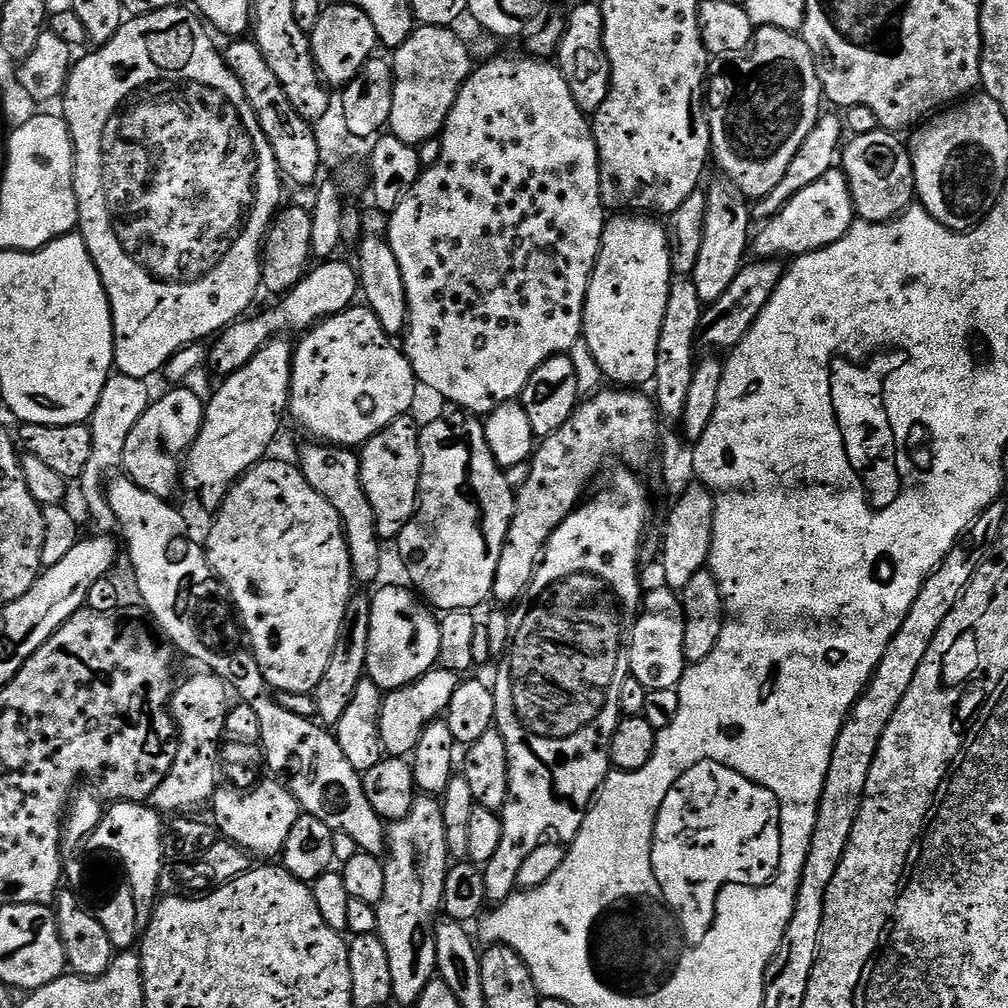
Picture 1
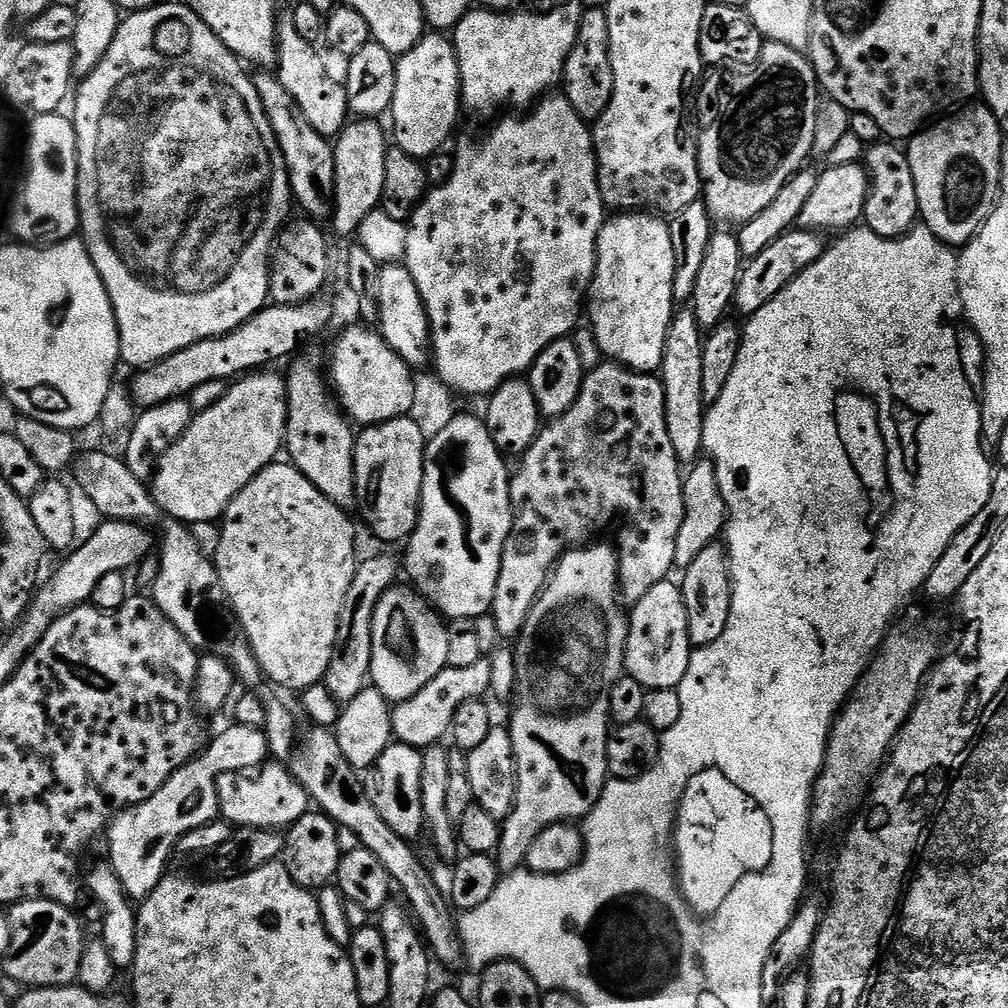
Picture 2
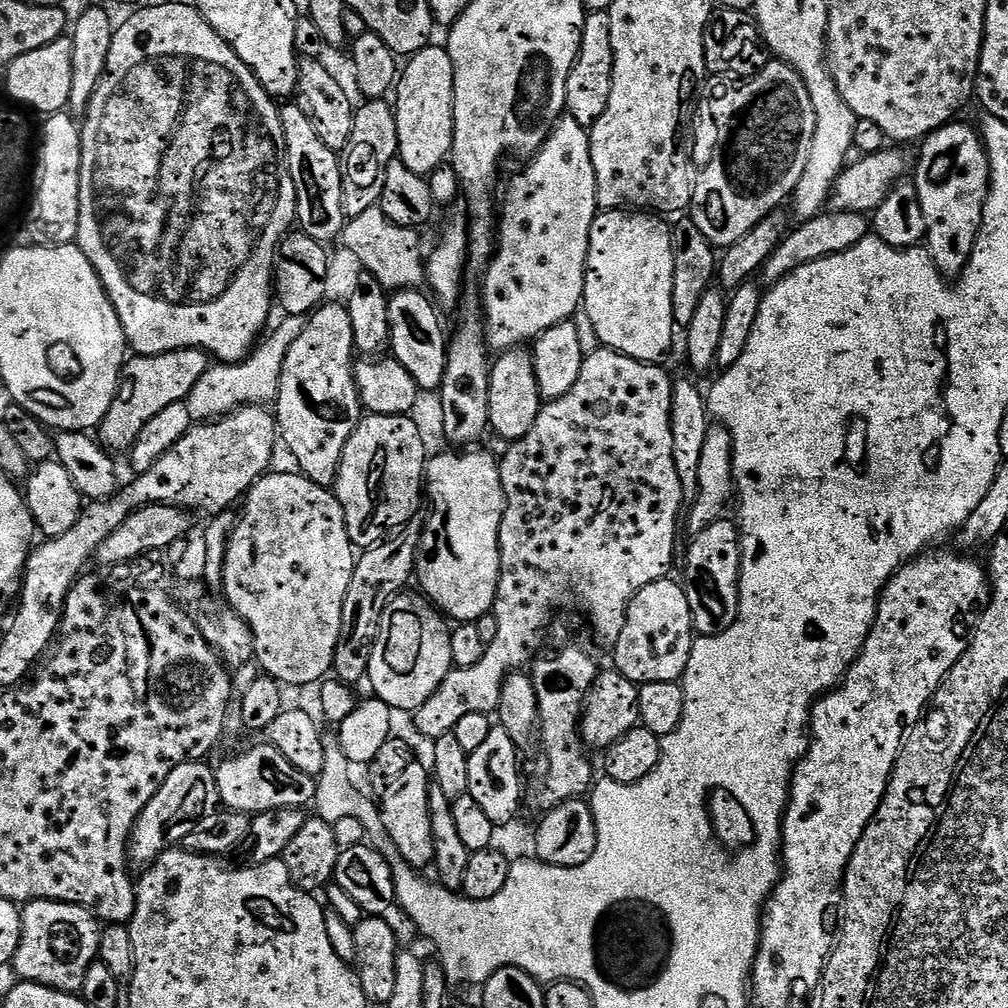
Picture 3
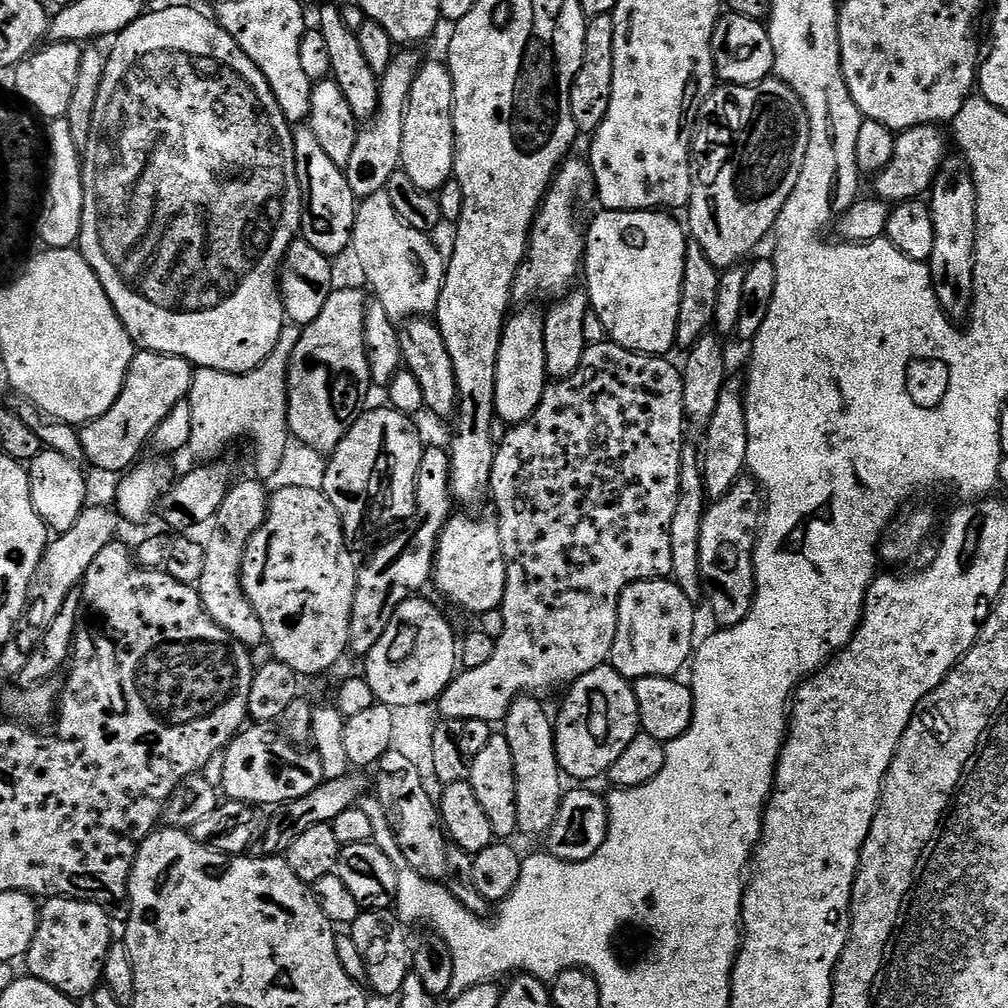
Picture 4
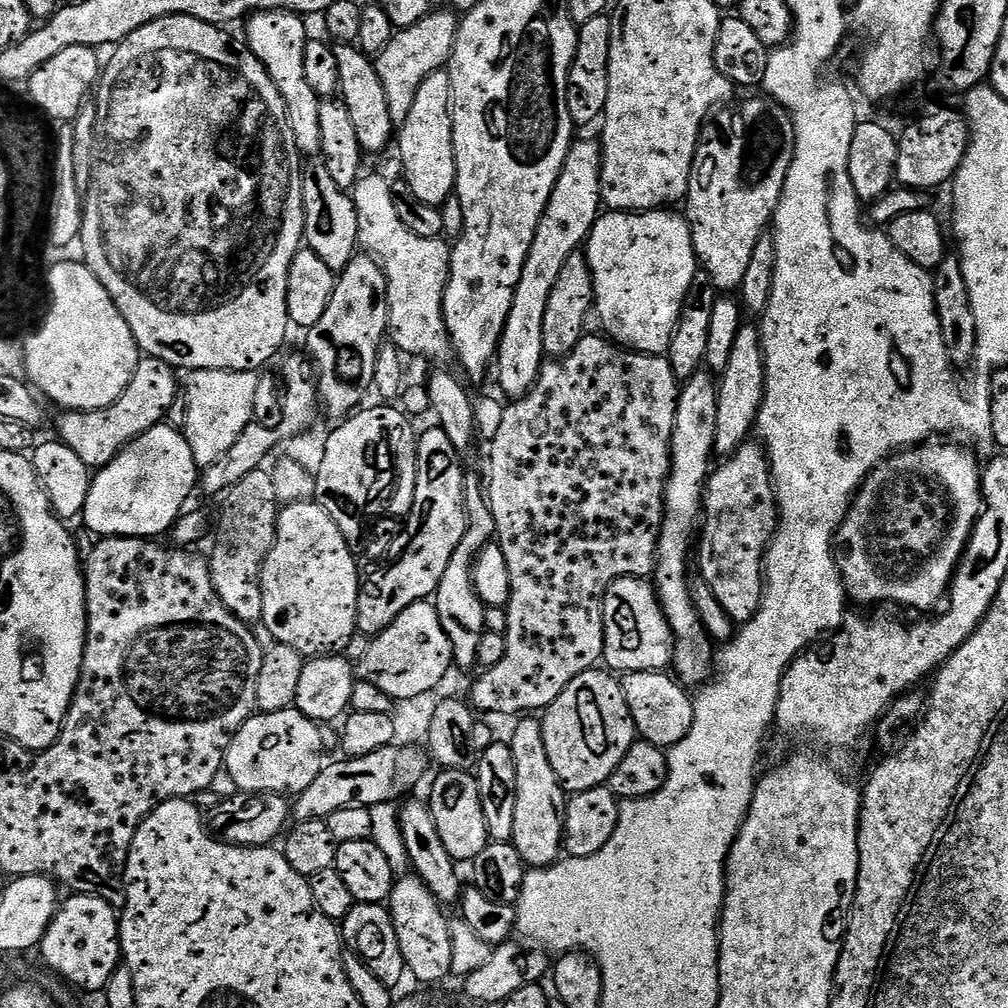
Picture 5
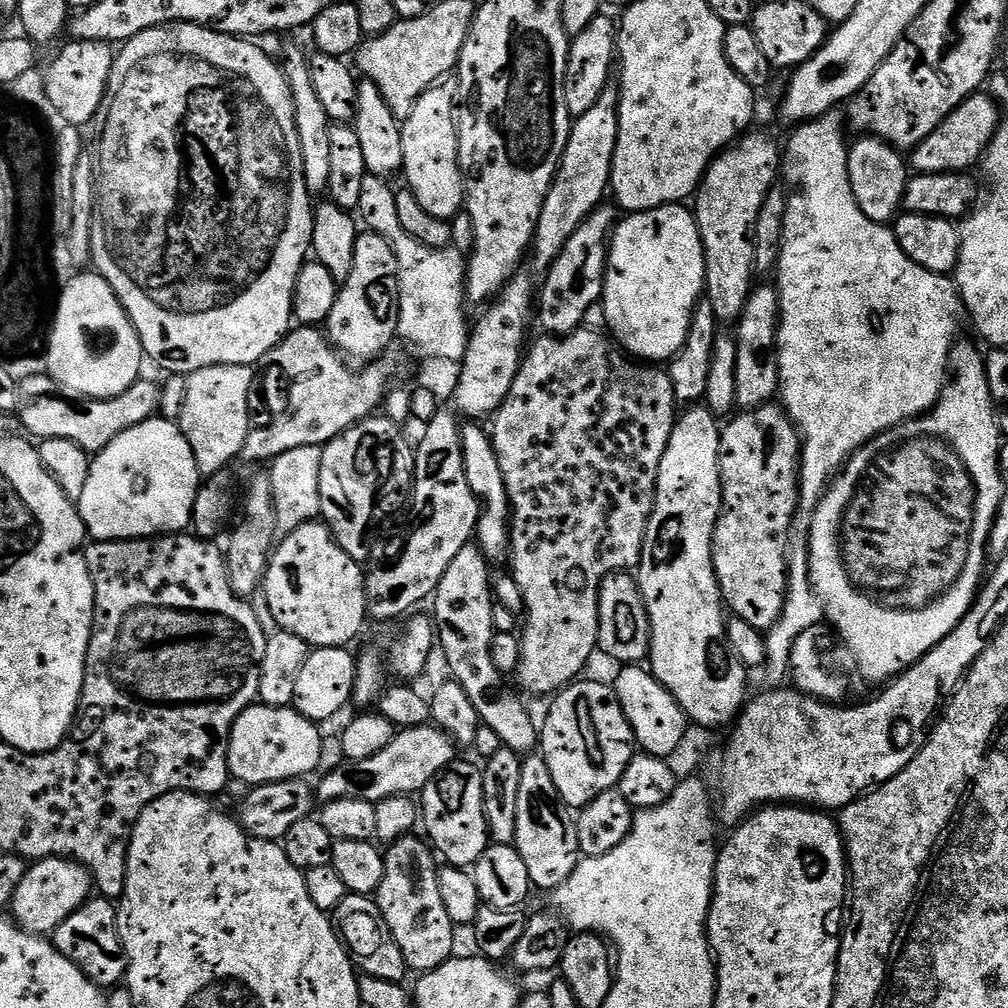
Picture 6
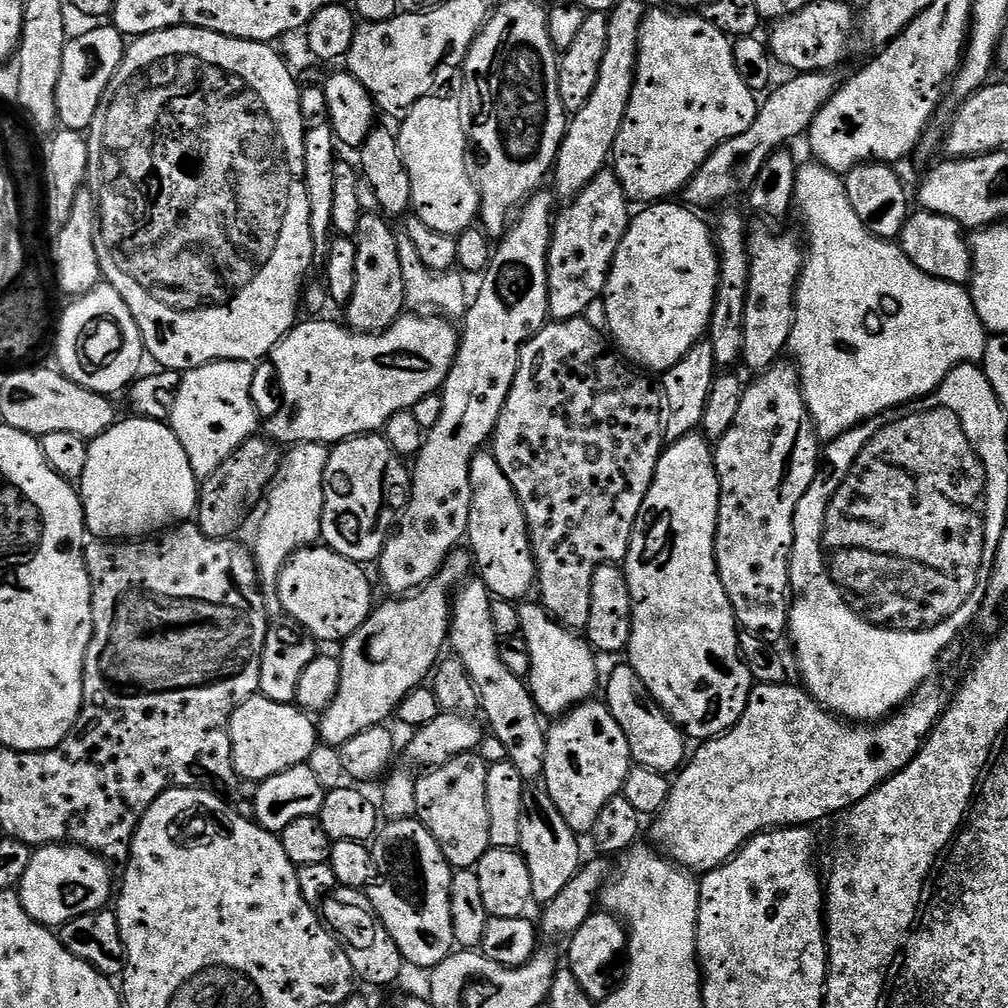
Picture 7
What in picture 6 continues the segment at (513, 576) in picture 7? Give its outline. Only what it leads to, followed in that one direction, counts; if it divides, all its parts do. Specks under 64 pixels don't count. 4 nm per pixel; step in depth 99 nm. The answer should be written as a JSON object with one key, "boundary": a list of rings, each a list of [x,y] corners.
{"boundary":[[[465,423],[460,434],[466,482],[473,494],[476,495],[476,500],[482,509],[480,520],[476,523],[474,536],[489,561],[503,561],[508,550],[508,534],[510,531],[510,509],[506,484],[502,478],[502,466],[498,466],[498,454],[492,445],[491,435],[485,429],[483,432],[476,424],[479,423]]]}

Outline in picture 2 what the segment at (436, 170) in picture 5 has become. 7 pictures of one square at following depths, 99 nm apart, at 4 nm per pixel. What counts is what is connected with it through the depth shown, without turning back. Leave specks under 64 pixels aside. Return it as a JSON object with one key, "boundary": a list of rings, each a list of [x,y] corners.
{"boundary":[[[425,34],[407,54],[396,60],[396,85],[390,109],[392,128],[396,131],[395,147],[417,158],[435,155],[445,147],[444,143],[448,139],[453,139],[452,131],[456,128],[456,119],[459,118],[460,112],[462,113],[462,101],[456,46],[447,35]]]}

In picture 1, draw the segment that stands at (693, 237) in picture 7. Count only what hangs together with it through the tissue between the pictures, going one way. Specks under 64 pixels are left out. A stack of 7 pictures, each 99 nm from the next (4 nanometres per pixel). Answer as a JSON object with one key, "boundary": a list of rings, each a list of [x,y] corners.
{"boundary":[[[616,214],[604,225],[602,242],[600,243],[600,253],[596,259],[596,265],[590,278],[588,287],[588,297],[584,303],[584,330],[582,333],[583,343],[587,344],[590,354],[594,354],[594,362],[598,362],[601,373],[608,376],[613,385],[616,386],[644,386],[651,385],[656,378],[656,367],[658,366],[658,334],[662,330],[662,314],[666,314],[666,302],[668,301],[668,291],[674,279],[672,263],[670,262],[670,250],[668,249],[668,233],[663,223],[655,224],[655,219],[644,214]]]}

